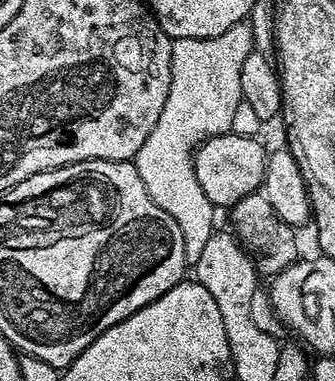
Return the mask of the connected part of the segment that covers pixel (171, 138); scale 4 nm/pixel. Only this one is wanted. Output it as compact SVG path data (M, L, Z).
M247 23L227 27L223 35L207 39L176 38L171 47L171 91L167 91L167 103L163 103L159 123L155 123L151 135L147 135L147 143L139 147L135 158L147 195L179 223L183 255L189 267L199 262L199 255L215 230L215 206L203 195L199 179L195 179L193 154L207 138L232 130L235 107L243 103L239 75L243 75L243 63L252 53L252 31Z

